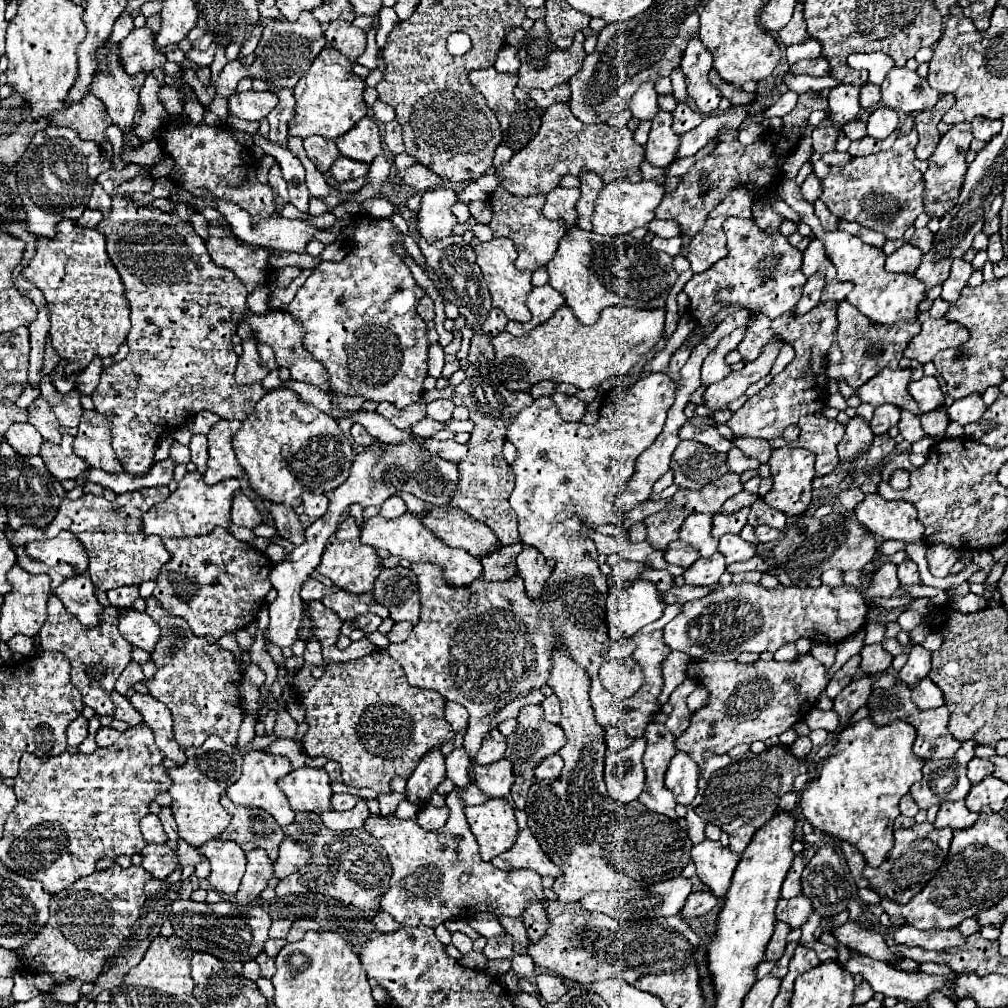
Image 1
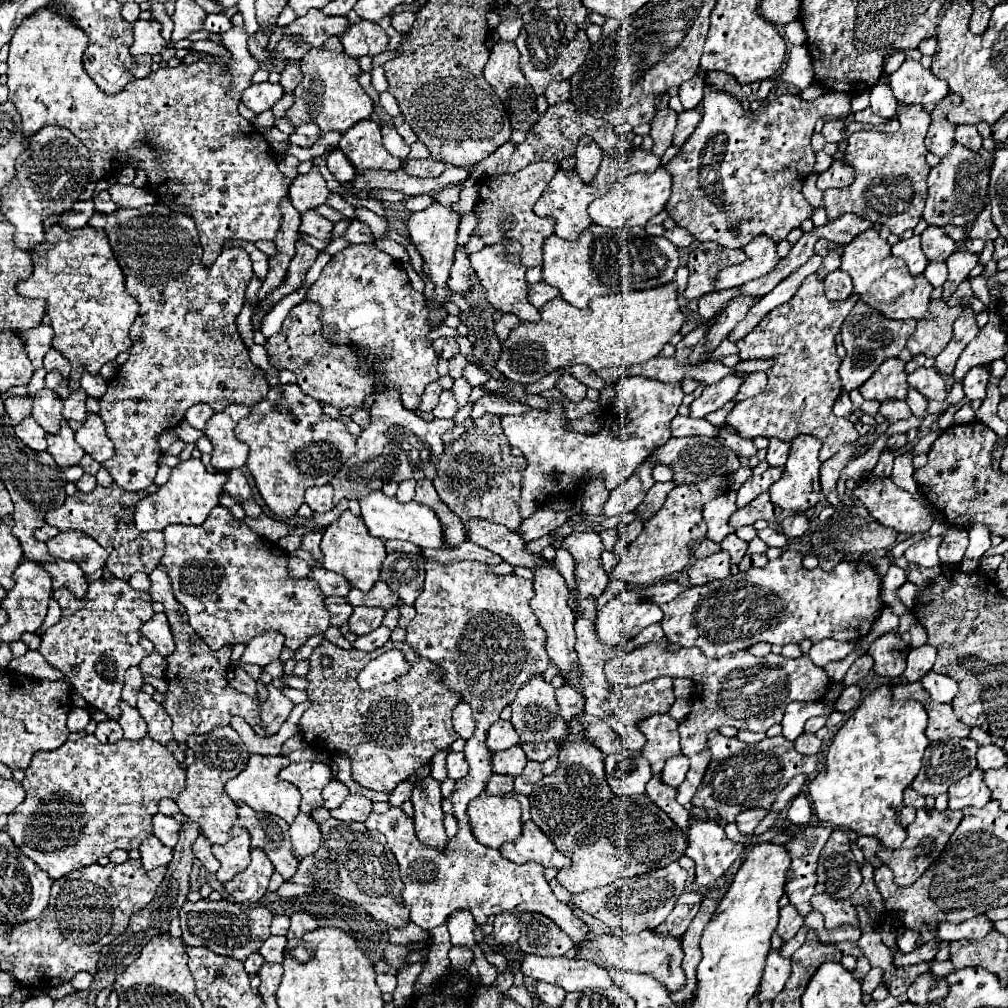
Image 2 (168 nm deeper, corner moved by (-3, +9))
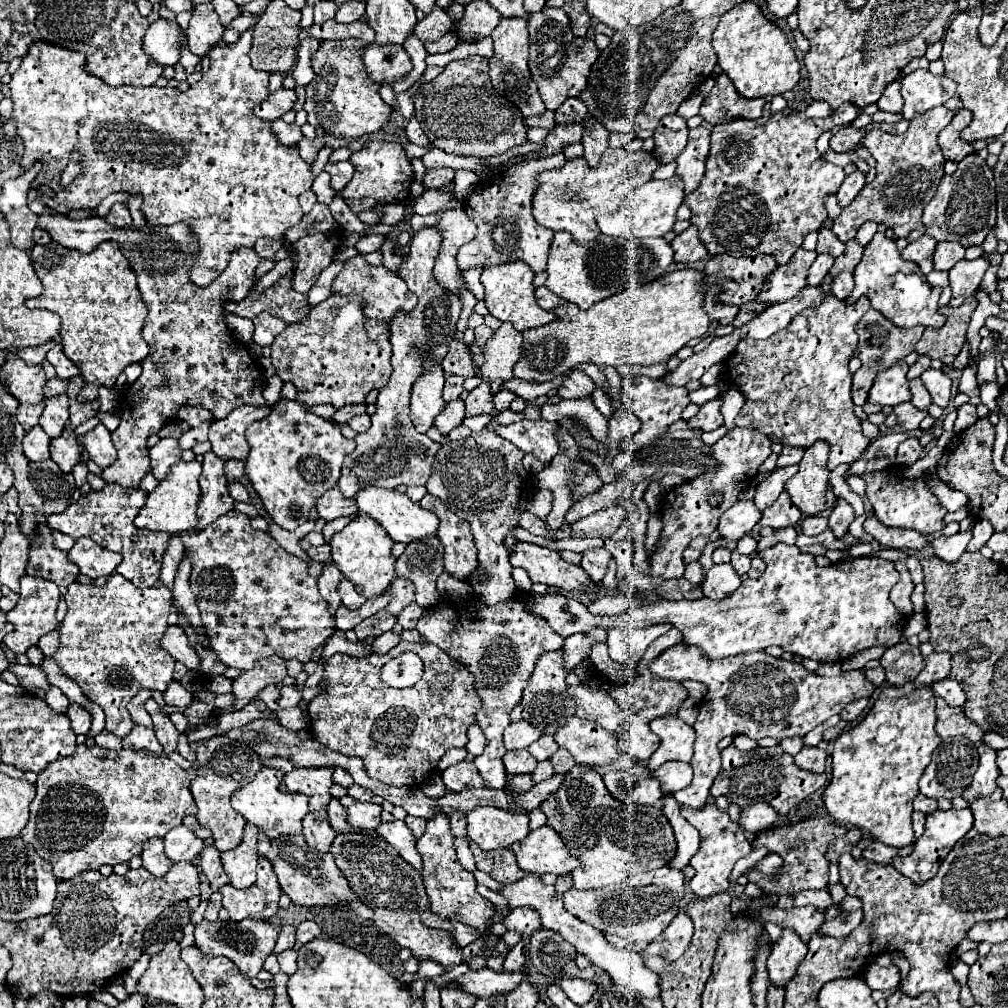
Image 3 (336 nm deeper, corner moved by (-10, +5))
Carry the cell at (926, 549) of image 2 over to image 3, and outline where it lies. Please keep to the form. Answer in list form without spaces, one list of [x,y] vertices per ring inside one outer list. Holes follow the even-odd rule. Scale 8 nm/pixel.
[[[957,532],[953,536],[939,536],[931,542],[931,546],[935,548],[935,554],[945,560],[945,562],[955,562],[957,558],[961,558],[961,554],[965,552],[967,544],[971,540],[971,532]]]

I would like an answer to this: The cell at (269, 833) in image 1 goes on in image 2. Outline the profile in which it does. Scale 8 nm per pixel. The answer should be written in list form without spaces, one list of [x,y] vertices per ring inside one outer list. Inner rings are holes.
[[[238,802],[238,826],[250,832],[252,848],[262,848],[284,880],[290,880],[296,874],[298,860],[292,856],[288,822],[280,816],[256,812],[250,806],[244,806],[244,802]]]

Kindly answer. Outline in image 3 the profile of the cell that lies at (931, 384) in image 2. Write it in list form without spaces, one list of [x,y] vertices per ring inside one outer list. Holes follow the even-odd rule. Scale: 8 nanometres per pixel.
[[[929,368],[921,374],[921,380],[923,380],[925,388],[929,390],[933,404],[947,408],[949,398],[951,398],[951,378],[943,370]]]

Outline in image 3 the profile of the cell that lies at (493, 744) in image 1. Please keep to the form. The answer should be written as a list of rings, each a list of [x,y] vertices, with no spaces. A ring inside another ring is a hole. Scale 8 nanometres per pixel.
[[[517,720],[511,722],[505,728],[505,748],[507,750],[519,750],[519,748],[527,748],[531,742],[539,740],[543,736],[543,732],[539,728],[535,728],[533,724],[529,724],[527,720]]]

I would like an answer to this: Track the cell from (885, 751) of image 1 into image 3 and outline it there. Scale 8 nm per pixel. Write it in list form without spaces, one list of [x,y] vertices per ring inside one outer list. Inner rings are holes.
[[[905,684],[903,688],[889,686],[885,688],[869,714],[851,730],[843,732],[833,742],[833,778],[825,786],[823,802],[829,814],[837,824],[843,826],[855,826],[861,830],[867,830],[875,840],[887,844],[887,846],[909,846],[915,842],[913,828],[911,828],[911,814],[913,806],[911,802],[919,794],[919,778],[925,772],[925,768],[931,762],[933,750],[939,746],[941,738],[935,734],[935,694],[931,686],[919,686]]]

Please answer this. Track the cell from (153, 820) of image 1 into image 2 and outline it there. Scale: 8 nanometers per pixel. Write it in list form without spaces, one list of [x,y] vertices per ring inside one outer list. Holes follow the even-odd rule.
[[[156,814],[156,816],[152,818],[152,828],[154,828],[154,836],[160,838],[162,844],[166,844],[166,846],[176,846],[180,824],[178,824],[172,816]]]

